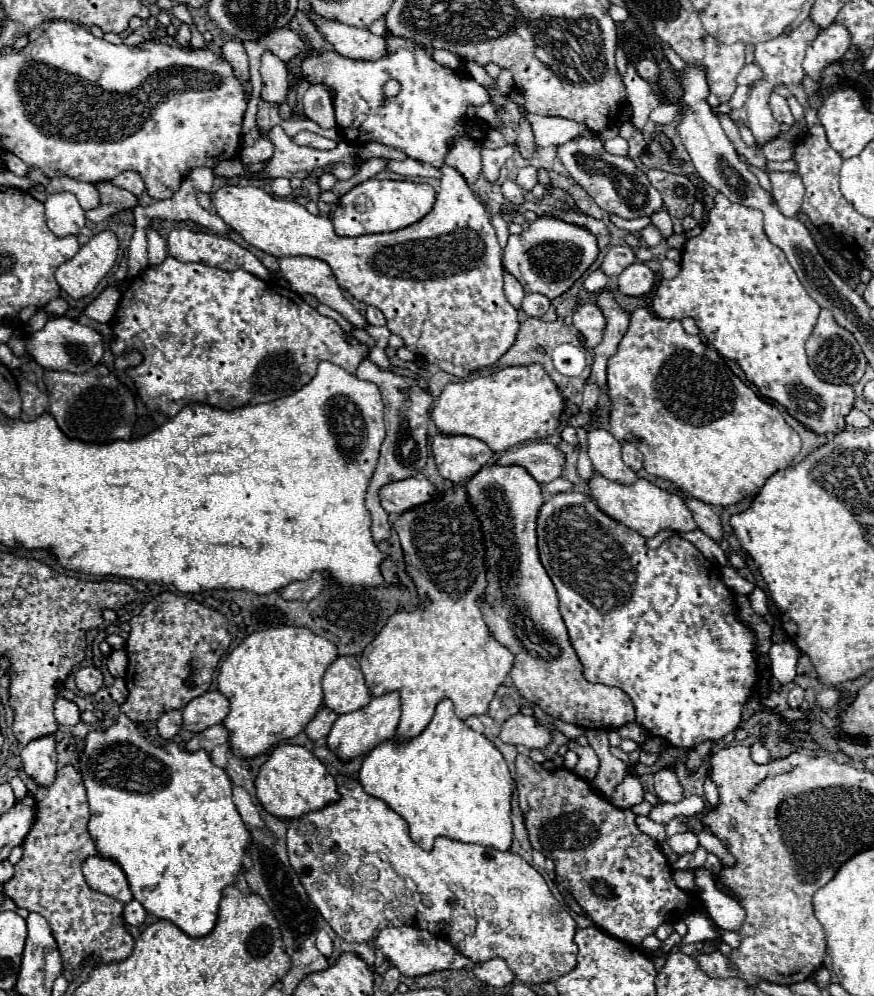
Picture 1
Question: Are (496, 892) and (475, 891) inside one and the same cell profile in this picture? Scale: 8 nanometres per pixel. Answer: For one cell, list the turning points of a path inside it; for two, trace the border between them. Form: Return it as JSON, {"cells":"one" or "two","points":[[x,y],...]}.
{"cells":"one","points":[[495,891]]}

